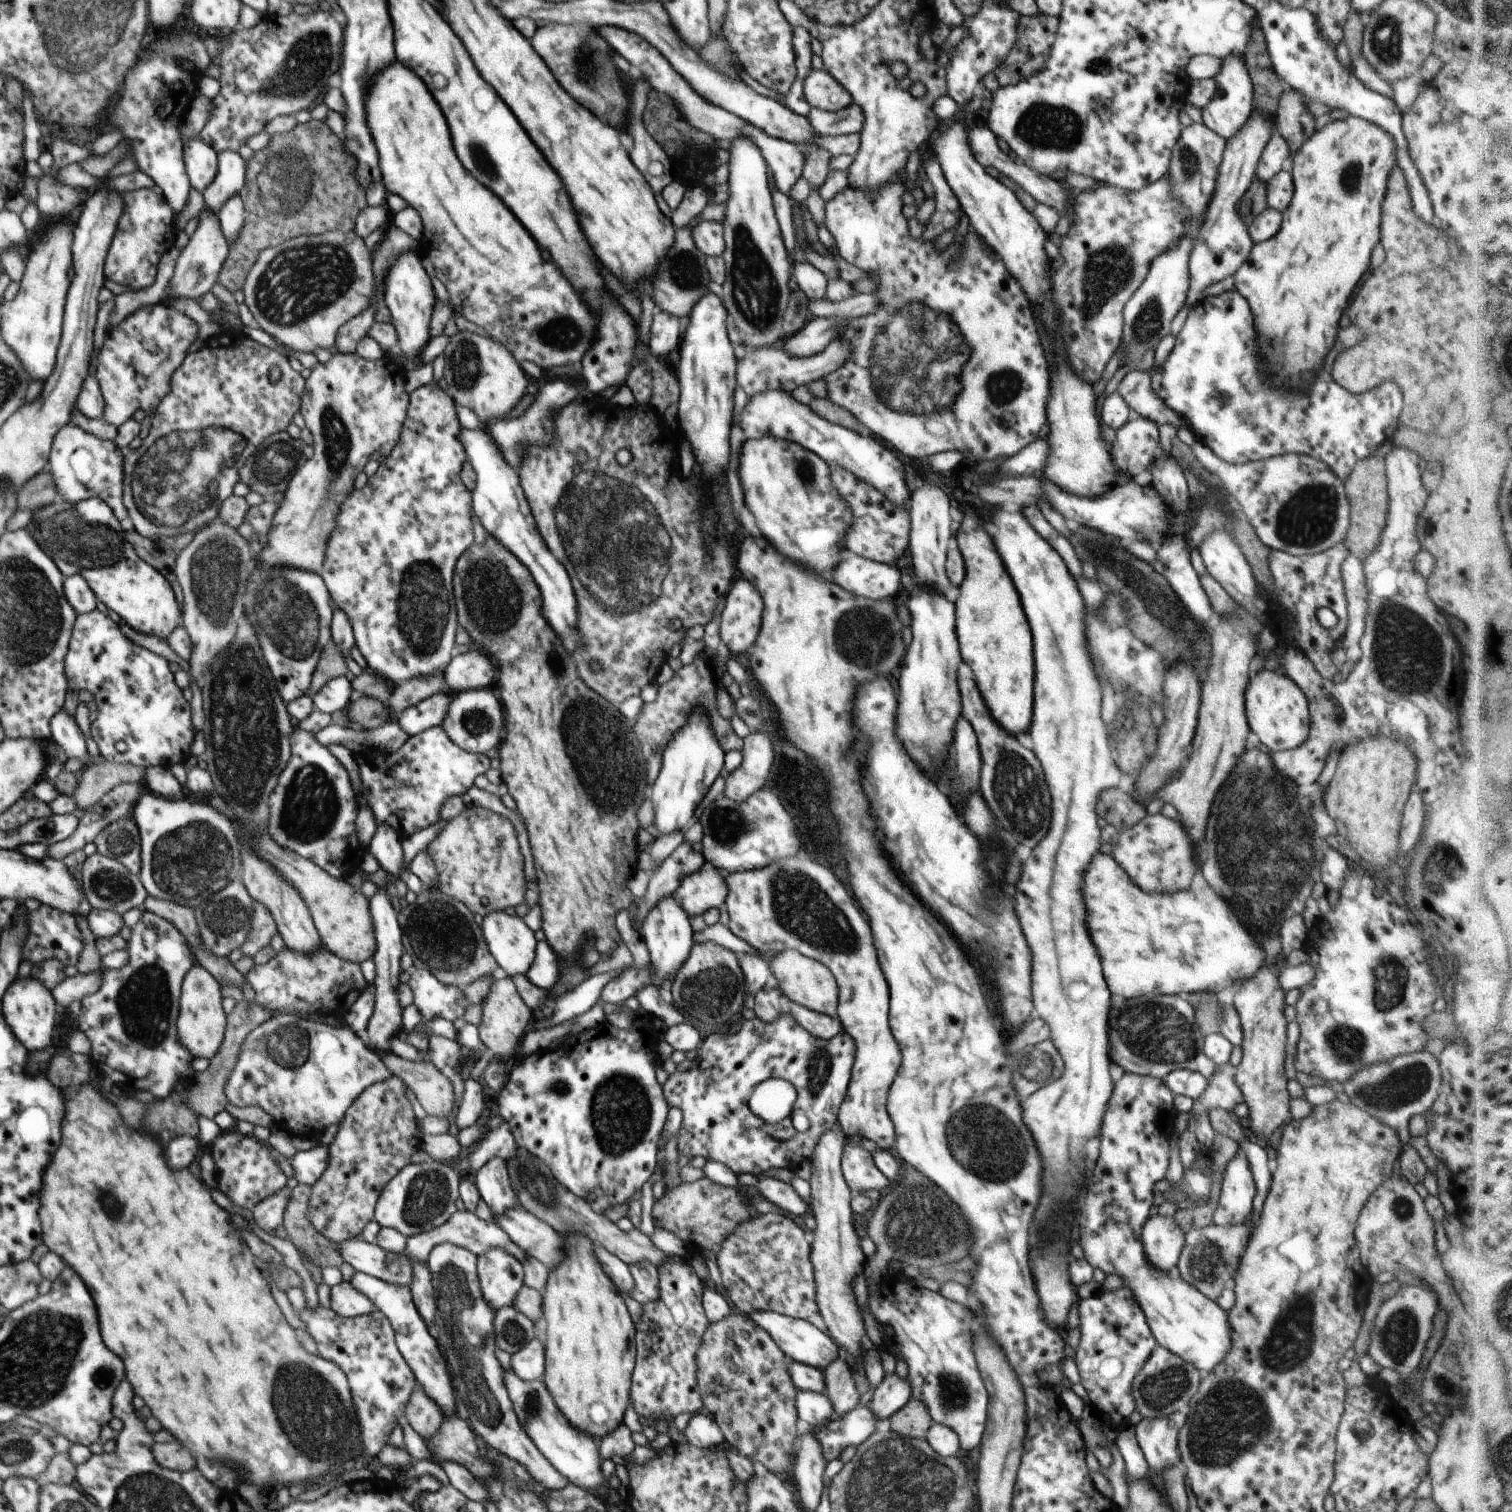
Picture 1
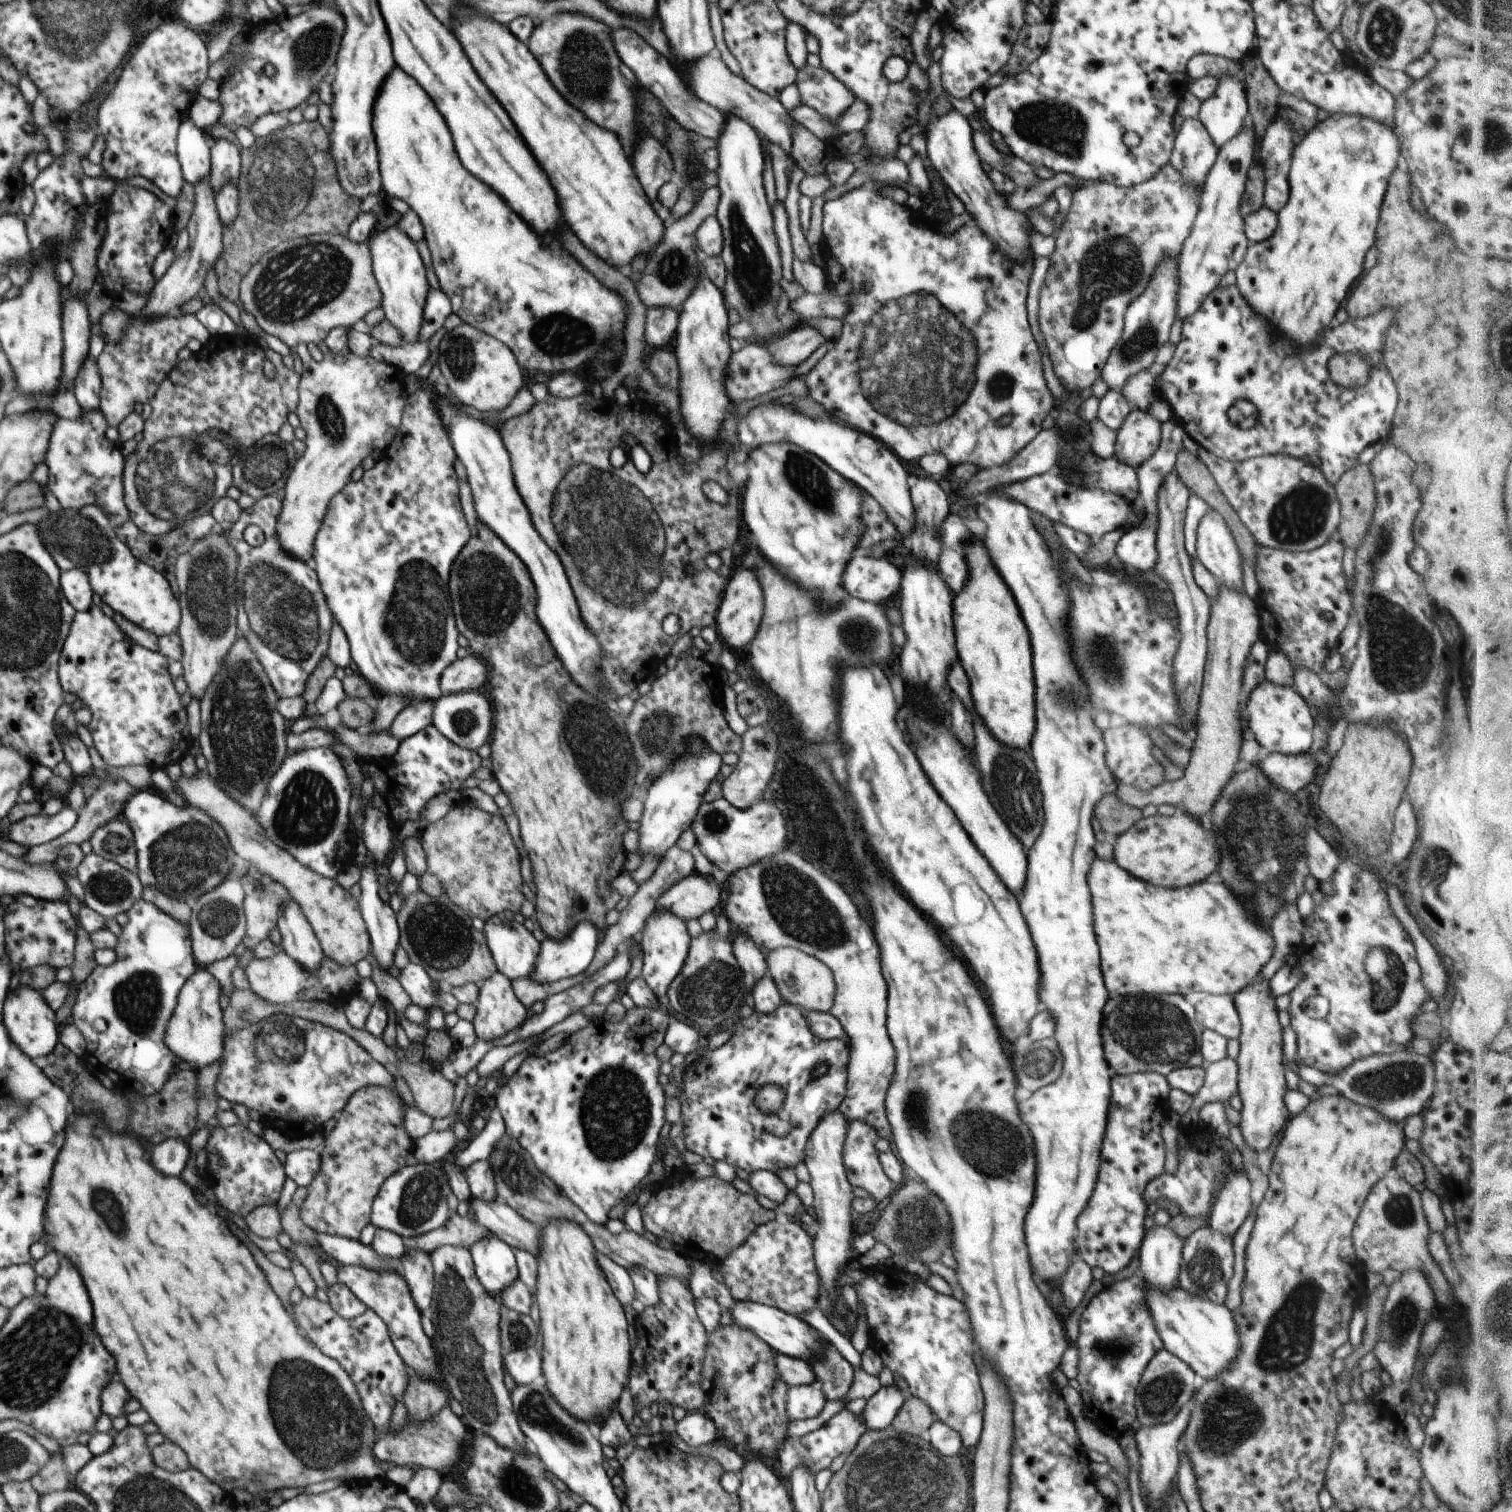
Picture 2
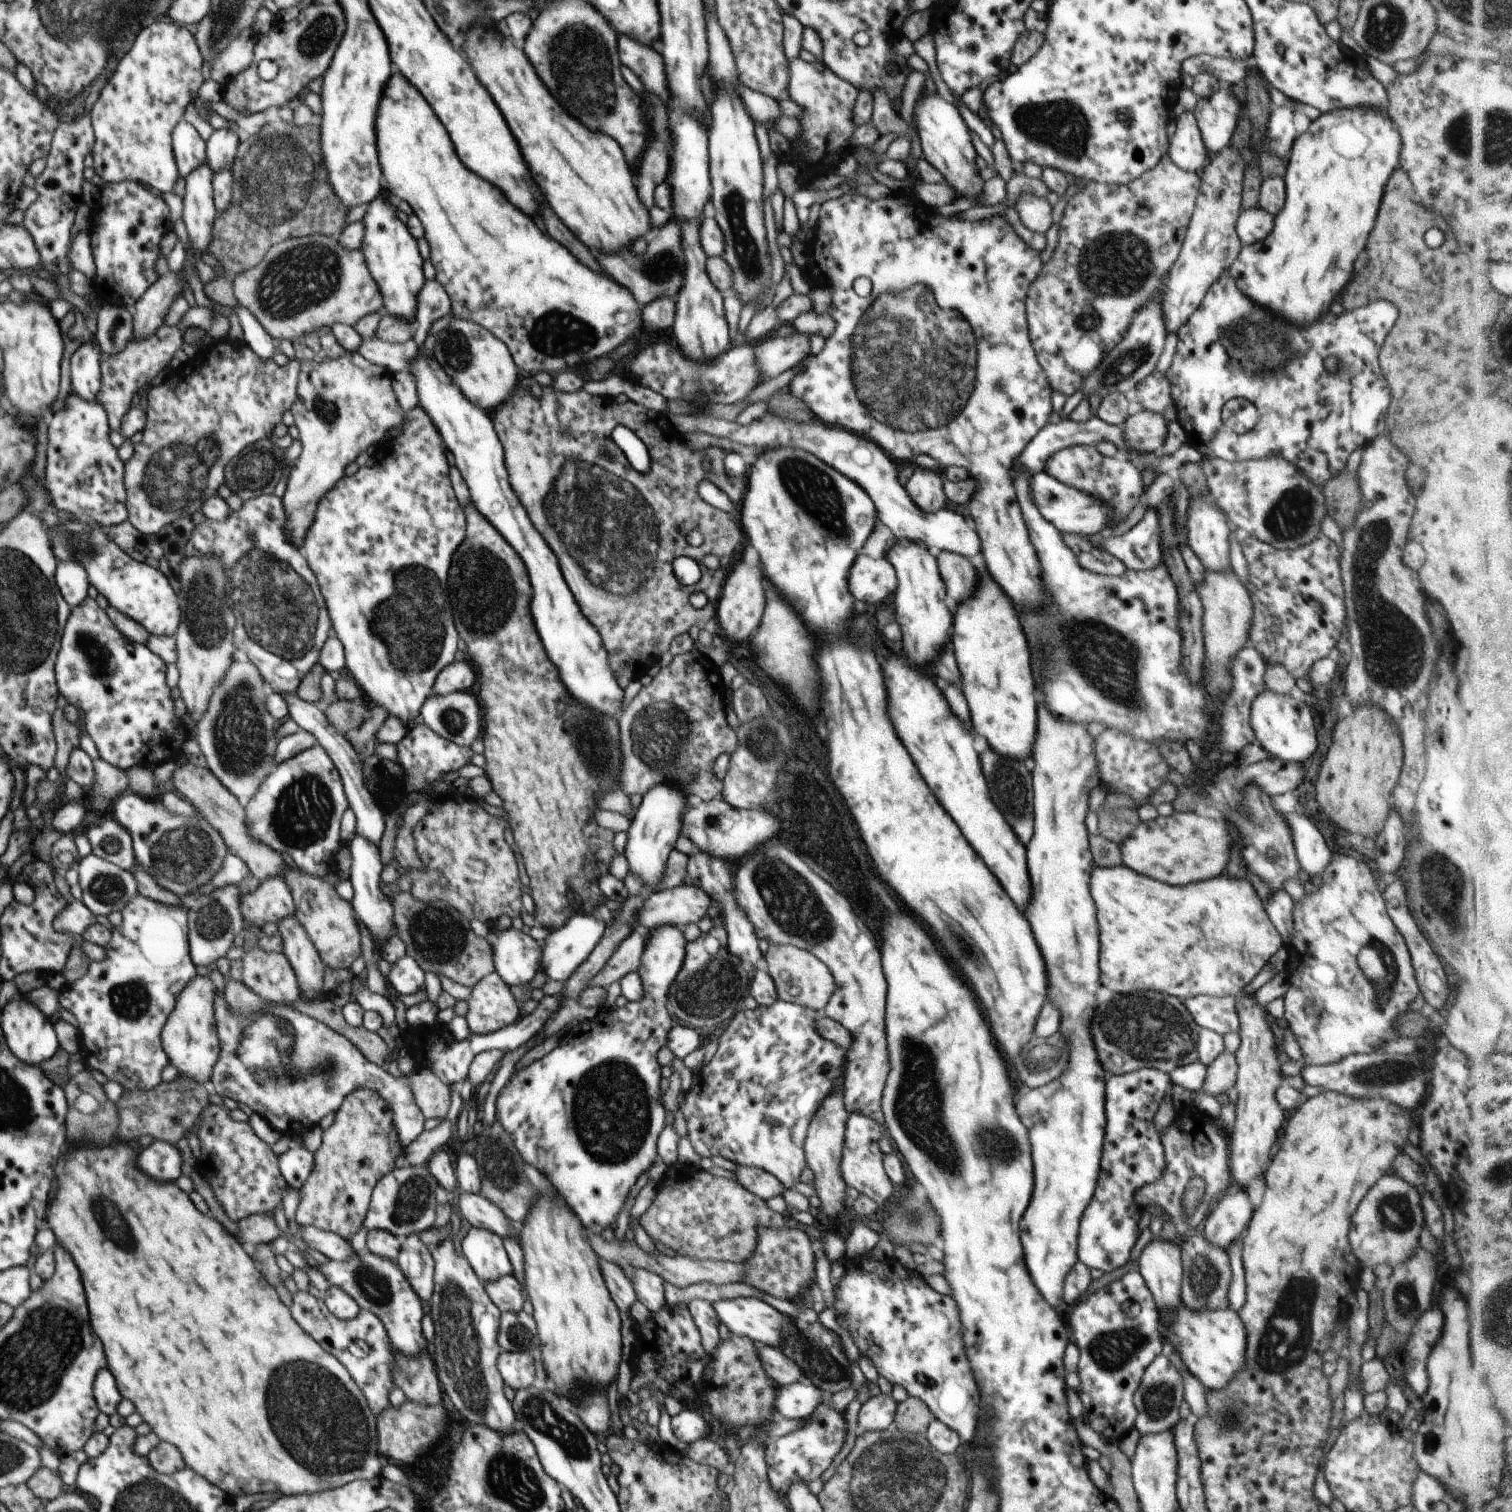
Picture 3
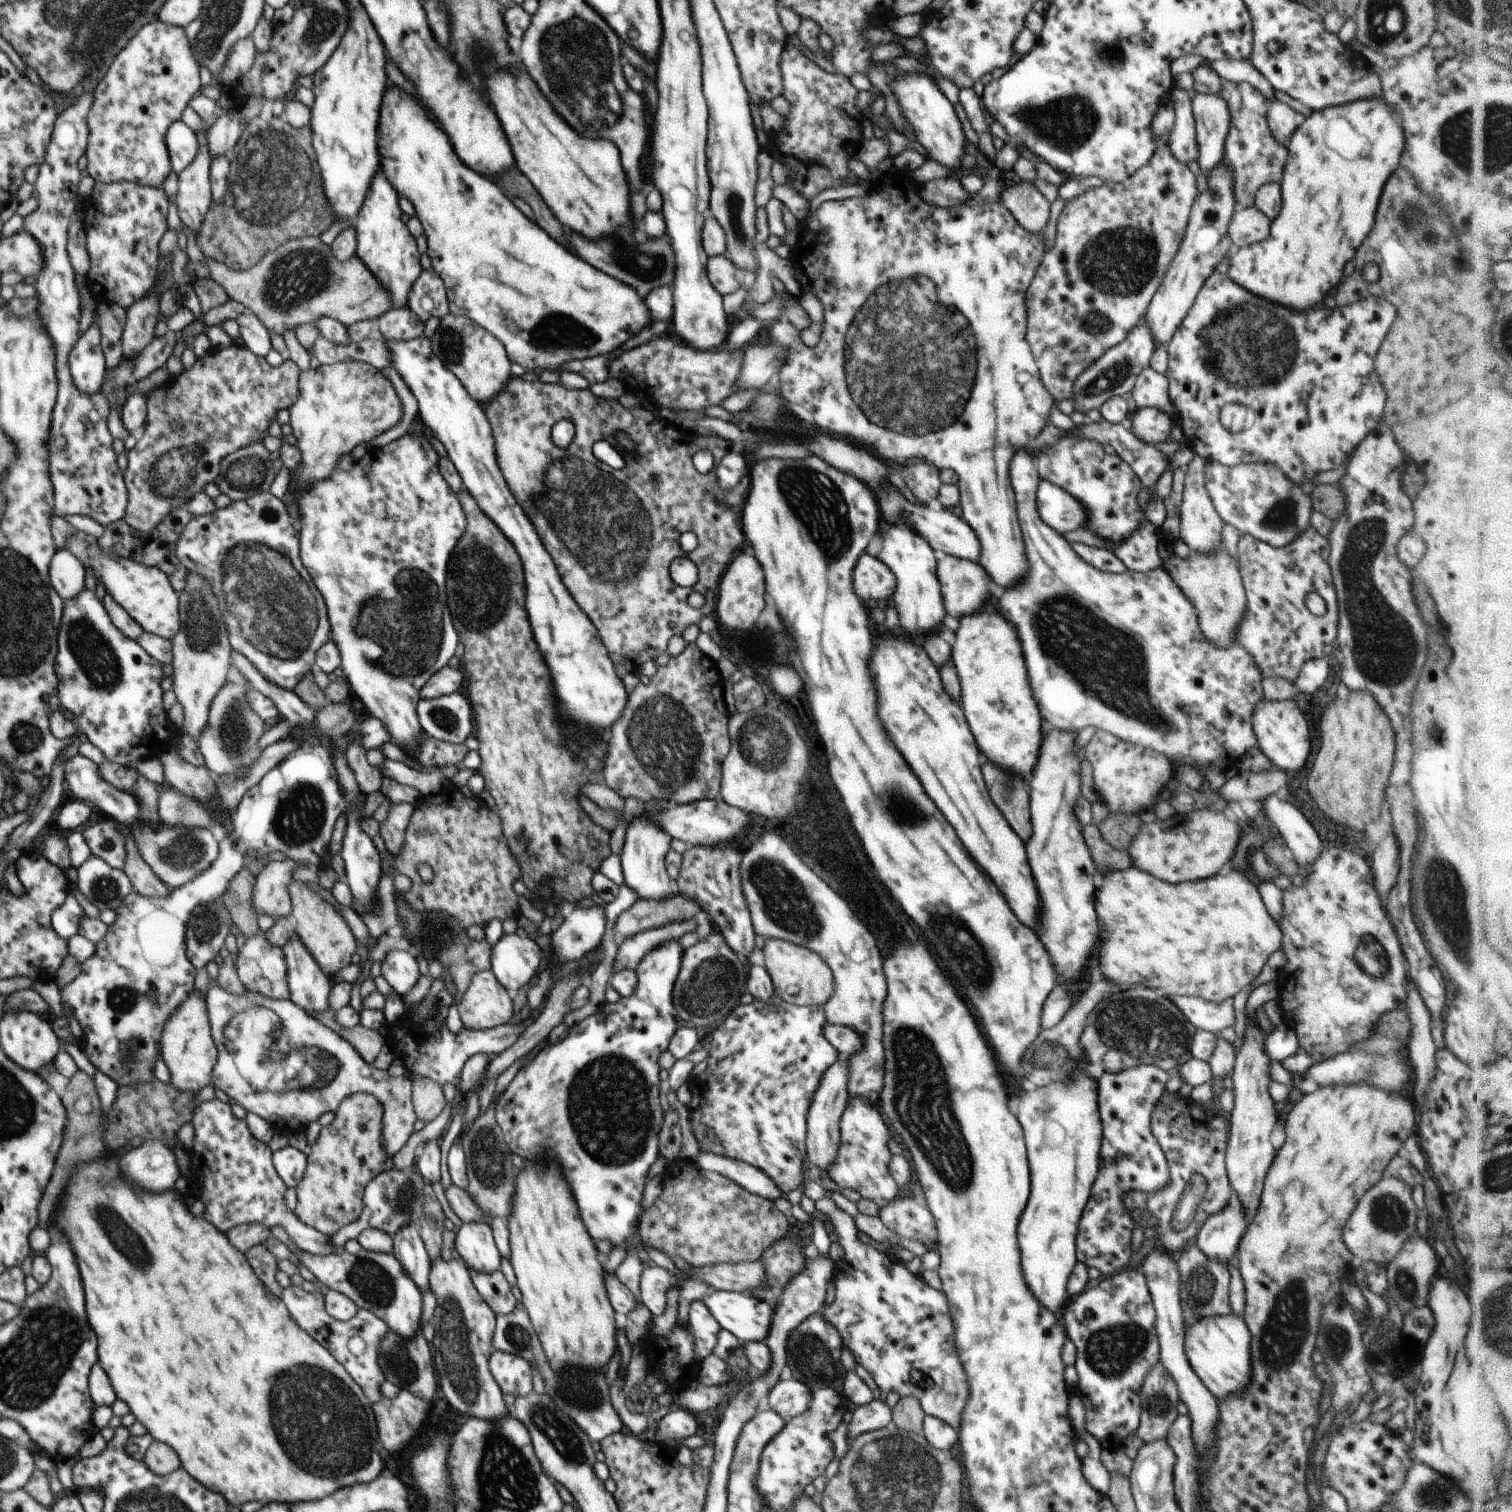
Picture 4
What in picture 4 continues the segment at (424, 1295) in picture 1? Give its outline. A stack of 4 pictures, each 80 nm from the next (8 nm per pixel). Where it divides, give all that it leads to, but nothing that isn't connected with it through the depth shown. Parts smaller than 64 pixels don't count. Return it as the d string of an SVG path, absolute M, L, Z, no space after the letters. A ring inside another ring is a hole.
M410 1222L392 1235L392 1255L400 1262L404 1272L414 1280L421 1292L428 1292L431 1264L428 1252L420 1238L420 1227Z

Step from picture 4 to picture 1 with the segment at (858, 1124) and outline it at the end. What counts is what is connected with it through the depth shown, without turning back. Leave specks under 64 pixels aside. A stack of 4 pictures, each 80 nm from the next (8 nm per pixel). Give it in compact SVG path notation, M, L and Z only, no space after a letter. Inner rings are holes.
M859 1135L847 1138L841 1158L841 1169L846 1184L848 1184L849 1189L854 1195L866 1192L866 1190L880 1191L890 1183L889 1178L886 1178L886 1176L876 1168L871 1152L868 1152L864 1147L859 1145L860 1139L864 1138Z

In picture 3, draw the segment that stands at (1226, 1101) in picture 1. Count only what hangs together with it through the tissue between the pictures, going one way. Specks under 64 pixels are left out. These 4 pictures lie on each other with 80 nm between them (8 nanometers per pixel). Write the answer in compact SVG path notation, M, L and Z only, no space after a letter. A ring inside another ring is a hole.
M1225 1050L1207 1066L1207 1075L1201 1091L1215 1098L1226 1094L1236 1084L1237 1068L1235 1054Z

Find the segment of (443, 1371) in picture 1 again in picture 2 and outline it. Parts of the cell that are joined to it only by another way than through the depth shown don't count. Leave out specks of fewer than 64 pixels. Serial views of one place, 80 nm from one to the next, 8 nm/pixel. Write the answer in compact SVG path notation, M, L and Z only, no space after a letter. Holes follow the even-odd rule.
M342 1265L341 1268L337 1268L337 1271L339 1282L346 1284L366 1304L368 1309L372 1309L384 1320L396 1350L409 1370L416 1372L424 1381L438 1383L440 1388L445 1389L435 1348L432 1346L431 1338L422 1329L421 1312L412 1298L408 1283L403 1277L396 1273L388 1273L387 1271L379 1273L352 1265Z

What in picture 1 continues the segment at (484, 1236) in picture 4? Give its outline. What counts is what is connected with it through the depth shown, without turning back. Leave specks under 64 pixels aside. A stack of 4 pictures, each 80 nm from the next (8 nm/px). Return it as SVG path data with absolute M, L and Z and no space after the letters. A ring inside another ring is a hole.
M488 1249L478 1255L477 1275L482 1296L493 1311L512 1307L524 1286L523 1264L503 1249Z

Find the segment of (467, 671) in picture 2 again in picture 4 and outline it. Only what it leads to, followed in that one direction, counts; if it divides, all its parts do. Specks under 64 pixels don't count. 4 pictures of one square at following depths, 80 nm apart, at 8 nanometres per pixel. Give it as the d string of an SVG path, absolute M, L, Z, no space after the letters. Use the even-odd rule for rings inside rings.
M446 666L439 672L432 674L420 690L421 699L434 699L447 696L457 691L462 691L465 684L462 667L452 668Z

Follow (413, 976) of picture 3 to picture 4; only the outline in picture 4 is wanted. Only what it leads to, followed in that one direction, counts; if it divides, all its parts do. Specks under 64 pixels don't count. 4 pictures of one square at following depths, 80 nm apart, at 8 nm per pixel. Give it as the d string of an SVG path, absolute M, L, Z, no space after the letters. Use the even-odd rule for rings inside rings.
M402 950L389 951L380 964L382 976L400 996L409 993L421 975L416 958Z

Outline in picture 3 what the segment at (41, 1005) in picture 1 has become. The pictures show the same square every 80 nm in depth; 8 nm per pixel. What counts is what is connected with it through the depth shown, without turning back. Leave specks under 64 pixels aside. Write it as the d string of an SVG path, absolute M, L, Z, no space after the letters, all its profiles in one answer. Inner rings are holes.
M16 995L2 1009L2 1027L7 1040L8 1050L20 1058L20 1060L38 1065L42 1060L52 1058L58 1052L58 1040L52 1022L46 1018L46 1014L40 1012L30 1000L21 995Z

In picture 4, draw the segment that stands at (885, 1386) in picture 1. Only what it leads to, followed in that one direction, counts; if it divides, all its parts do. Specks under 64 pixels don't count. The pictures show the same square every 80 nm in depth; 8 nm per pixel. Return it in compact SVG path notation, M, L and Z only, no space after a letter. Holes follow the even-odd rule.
M875 1397L869 1404L857 1407L848 1424L848 1438L854 1440L869 1431L892 1426L892 1410L886 1402Z

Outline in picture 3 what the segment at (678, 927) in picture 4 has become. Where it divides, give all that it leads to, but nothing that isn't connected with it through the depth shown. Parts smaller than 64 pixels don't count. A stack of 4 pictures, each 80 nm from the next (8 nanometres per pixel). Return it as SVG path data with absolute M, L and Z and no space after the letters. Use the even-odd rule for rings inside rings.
M633 932L627 939L624 939L618 948L614 951L614 954L608 959L605 966L600 969L600 972L592 978L589 982L590 987L608 987L612 982L620 980L628 973L634 972L638 969L638 964L641 962L641 956L645 942L647 941L647 934L645 937Z

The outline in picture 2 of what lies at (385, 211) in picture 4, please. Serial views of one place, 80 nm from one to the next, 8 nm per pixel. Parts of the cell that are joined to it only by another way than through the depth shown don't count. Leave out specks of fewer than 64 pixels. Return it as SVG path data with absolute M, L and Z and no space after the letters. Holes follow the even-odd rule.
M393 226L379 234L371 234L368 244L373 273L382 293L381 305L385 318L402 335L401 344L418 343L424 320L424 307L431 287L426 280L427 270L415 242L398 226Z

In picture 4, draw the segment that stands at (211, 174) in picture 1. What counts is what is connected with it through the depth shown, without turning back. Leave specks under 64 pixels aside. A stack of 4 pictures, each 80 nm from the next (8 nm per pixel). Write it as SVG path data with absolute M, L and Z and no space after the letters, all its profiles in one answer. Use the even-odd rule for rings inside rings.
M178 120L167 133L167 149L170 150L172 170L177 174L182 172L186 166L192 164L198 154L196 133Z

